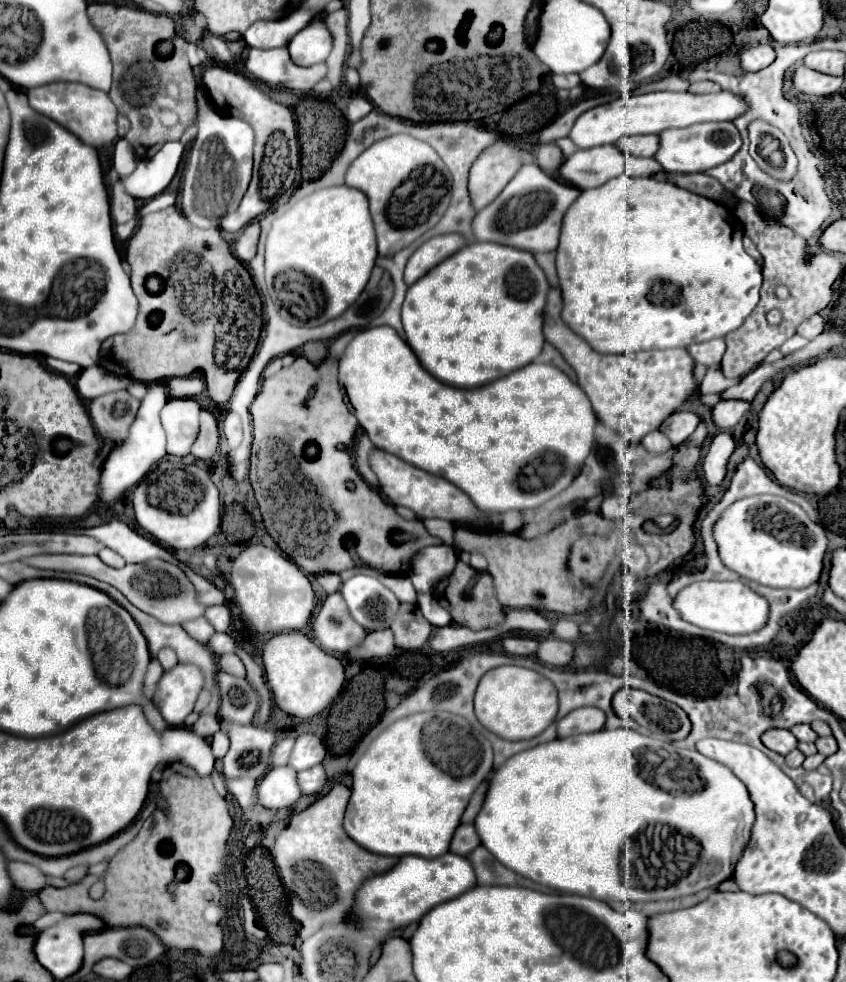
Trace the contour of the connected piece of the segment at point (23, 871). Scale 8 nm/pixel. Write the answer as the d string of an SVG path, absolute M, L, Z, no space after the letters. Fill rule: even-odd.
M10 861L10 863L8 863L8 873L10 873L12 883L14 883L18 889L26 891L26 893L38 893L40 889L46 887L44 875L42 875L36 867L32 867L32 865L28 865L28 863Z

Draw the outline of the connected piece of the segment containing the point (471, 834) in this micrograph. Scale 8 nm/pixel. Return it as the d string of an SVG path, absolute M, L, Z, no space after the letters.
M460 825L460 827L456 829L456 833L454 833L450 851L456 853L456 855L468 855L468 853L472 853L478 845L480 845L480 837L476 835L474 825Z

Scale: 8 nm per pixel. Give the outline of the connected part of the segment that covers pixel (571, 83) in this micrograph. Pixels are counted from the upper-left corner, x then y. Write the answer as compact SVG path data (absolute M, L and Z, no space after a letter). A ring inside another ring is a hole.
M554 75L554 87L556 89L572 89L576 85L580 85L580 77L578 75Z

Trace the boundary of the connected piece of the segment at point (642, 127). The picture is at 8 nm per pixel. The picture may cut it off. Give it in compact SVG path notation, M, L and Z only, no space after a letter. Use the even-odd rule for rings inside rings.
M656 91L646 95L632 95L628 99L616 99L606 105L598 105L578 117L568 135L580 149L590 149L596 146L618 143L626 135L646 135L660 133L672 127L688 127L692 123L706 121L734 121L748 111L748 103L744 97L732 91L718 91L710 95L694 95L690 91Z

